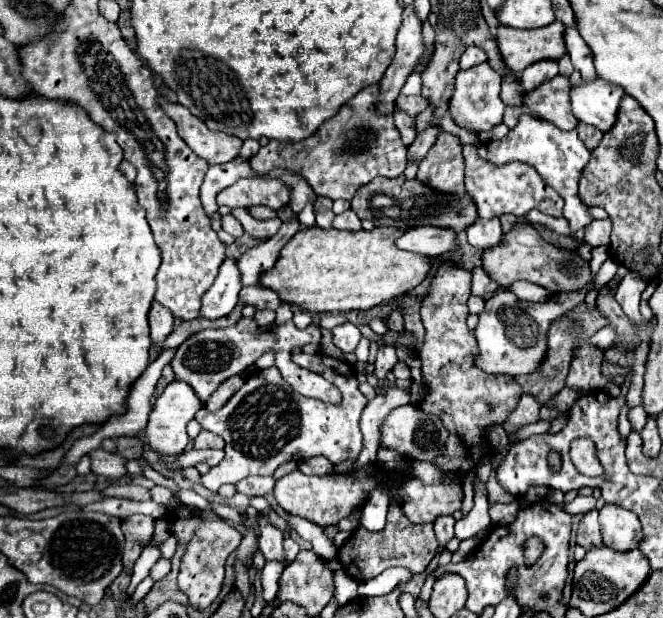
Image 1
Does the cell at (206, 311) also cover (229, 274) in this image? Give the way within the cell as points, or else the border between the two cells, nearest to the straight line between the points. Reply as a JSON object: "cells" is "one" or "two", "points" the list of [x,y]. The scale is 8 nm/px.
{"cells":"one","points":[[217,311],[230,288]]}

